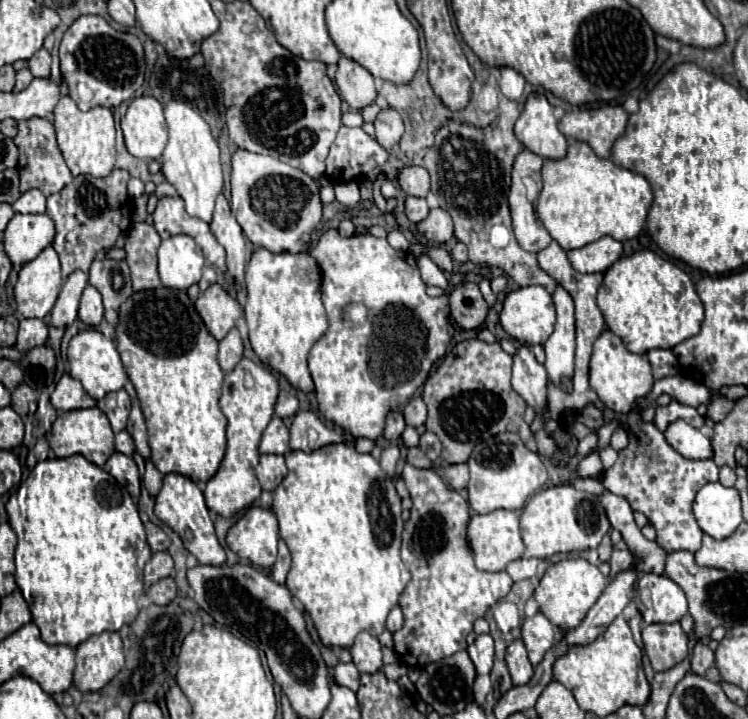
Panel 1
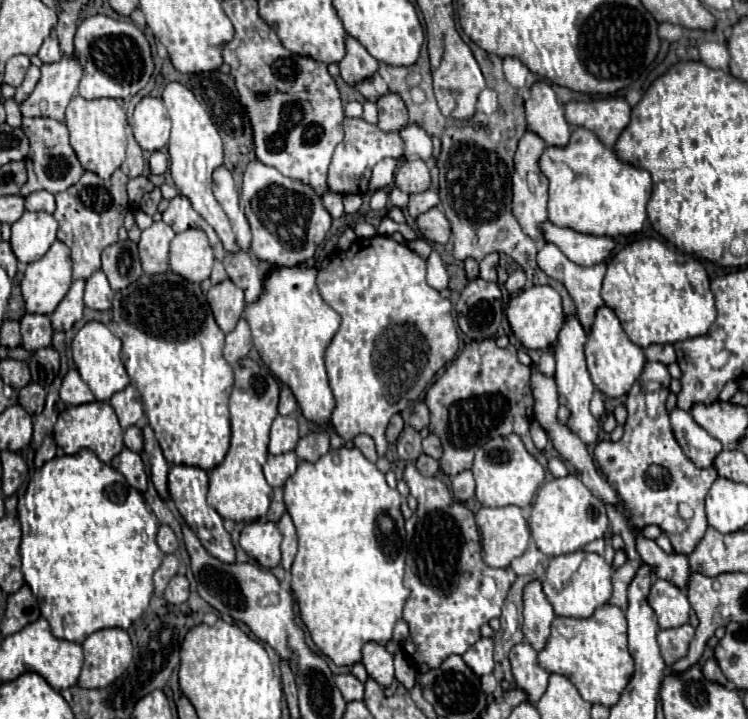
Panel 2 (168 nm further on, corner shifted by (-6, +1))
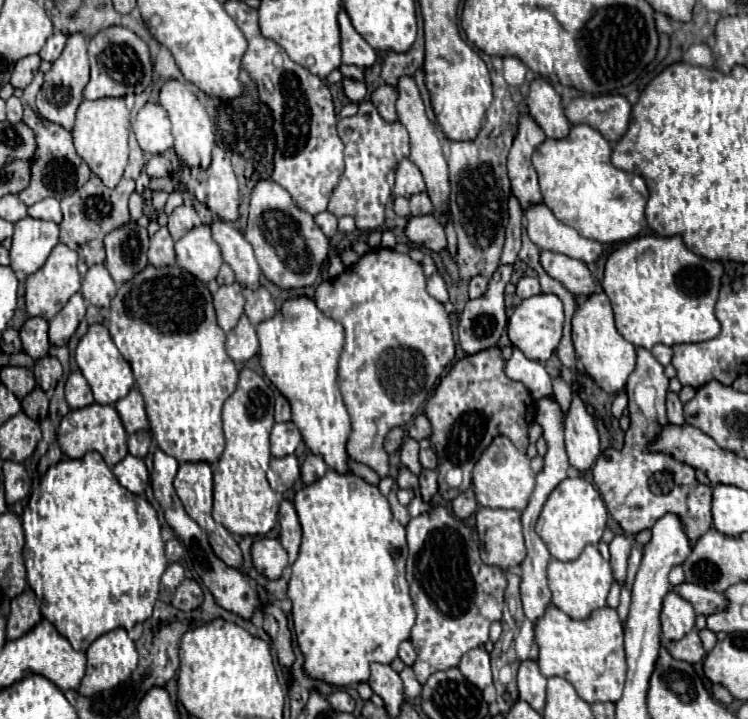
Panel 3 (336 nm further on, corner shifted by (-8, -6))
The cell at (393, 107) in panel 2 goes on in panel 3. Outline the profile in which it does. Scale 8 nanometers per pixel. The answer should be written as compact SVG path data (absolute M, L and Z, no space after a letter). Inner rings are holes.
M382 85L382 87L378 87L378 89L372 91L370 101L376 105L378 113L380 113L386 121L396 121L396 119L398 119L396 107L394 107L396 97L398 97L398 93L396 93L396 89L394 89L392 85Z

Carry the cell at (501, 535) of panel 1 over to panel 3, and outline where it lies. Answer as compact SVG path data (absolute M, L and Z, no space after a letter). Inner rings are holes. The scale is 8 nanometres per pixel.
M480 507L476 513L476 531L484 543L484 563L508 569L524 561L526 547L518 511Z

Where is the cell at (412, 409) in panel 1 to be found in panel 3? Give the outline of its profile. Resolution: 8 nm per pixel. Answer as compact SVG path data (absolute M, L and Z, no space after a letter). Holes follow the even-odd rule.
M416 415L412 425L410 425L410 429L408 429L408 435L412 439L416 439L416 441L426 439L430 435L430 421L428 421L428 417L426 415Z

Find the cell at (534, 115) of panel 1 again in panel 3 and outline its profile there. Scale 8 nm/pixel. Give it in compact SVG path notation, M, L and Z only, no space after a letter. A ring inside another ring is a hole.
M536 77L530 83L530 95L526 101L528 101L528 113L542 127L546 137L564 139L568 135L572 125L564 115L562 99L544 77Z

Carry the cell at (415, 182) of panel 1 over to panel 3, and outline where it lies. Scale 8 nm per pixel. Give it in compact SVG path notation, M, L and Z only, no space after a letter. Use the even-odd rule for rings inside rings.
M402 159L396 169L396 185L392 193L400 197L412 197L422 191L426 191L426 185L420 175L420 169L410 159Z

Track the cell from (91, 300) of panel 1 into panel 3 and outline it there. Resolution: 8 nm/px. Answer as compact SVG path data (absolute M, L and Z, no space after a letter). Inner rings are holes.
M102 263L96 267L90 267L82 279L82 295L84 295L86 303L90 303L90 305L110 307L110 301L114 299L116 291L118 291L118 287Z

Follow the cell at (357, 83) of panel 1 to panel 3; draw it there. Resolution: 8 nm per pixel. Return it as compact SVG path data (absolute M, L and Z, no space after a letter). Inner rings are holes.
M340 5L338 25L340 25L340 37L342 37L342 63L356 65L360 69L366 69L366 67L374 65L376 51L354 29L354 25L350 23L348 13L344 11L344 5Z

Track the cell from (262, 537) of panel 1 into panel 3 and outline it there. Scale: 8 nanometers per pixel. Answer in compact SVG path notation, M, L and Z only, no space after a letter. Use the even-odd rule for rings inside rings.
M258 539L252 545L252 561L258 573L268 579L278 579L288 565L288 555L278 539Z

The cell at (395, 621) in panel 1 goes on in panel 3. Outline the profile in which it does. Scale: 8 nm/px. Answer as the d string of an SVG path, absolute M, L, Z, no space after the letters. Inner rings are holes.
M404 641L404 643L400 645L400 653L398 653L398 657L400 657L408 667L414 665L414 661L416 661L416 651L414 651L414 647L412 647L410 641Z

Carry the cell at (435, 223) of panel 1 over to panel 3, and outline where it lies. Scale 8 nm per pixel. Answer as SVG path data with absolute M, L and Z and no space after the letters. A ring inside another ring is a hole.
M434 215L410 217L406 225L406 237L430 251L446 249L446 233Z

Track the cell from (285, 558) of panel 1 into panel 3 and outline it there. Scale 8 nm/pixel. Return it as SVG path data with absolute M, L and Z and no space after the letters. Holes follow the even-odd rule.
M284 499L280 503L280 543L288 553L288 563L292 565L298 557L298 549L300 549L300 541L302 541L302 529L300 529L300 521L296 515L296 509L292 505L292 501Z

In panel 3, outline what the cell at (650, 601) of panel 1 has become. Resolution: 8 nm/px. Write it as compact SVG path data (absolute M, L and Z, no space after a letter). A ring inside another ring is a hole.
M670 591L664 599L660 619L662 619L662 637L664 637L664 641L678 641L688 631L694 629L696 613L686 599L680 599L680 595Z

